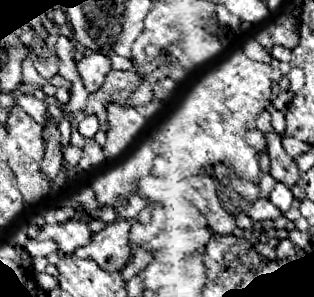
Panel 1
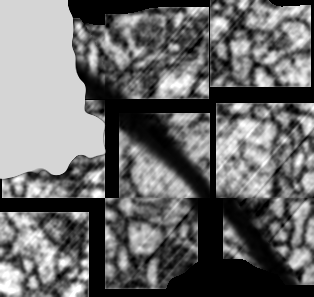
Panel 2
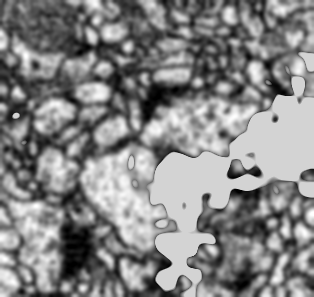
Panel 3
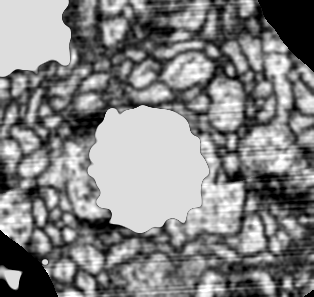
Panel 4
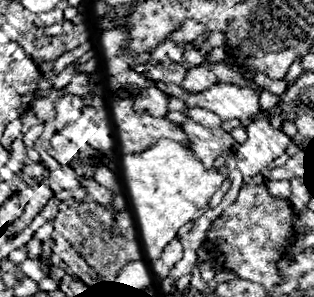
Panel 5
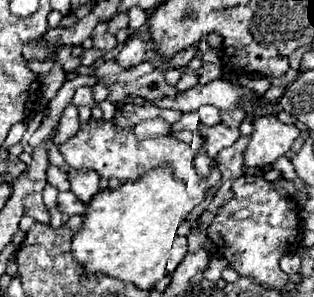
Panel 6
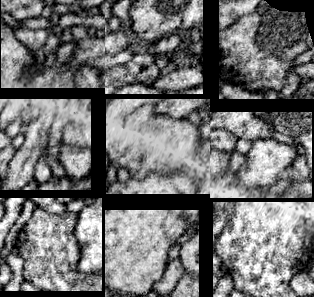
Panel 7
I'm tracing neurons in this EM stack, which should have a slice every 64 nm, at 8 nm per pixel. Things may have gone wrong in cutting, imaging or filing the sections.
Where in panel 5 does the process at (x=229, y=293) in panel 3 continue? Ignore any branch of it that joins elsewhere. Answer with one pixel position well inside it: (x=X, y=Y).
(x=137, y=275)

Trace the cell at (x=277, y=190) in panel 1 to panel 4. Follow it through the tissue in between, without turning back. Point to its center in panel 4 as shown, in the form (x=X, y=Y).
(x=21, y=83)

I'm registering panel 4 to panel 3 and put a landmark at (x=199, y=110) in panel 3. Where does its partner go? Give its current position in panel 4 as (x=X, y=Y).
(x=74, y=148)

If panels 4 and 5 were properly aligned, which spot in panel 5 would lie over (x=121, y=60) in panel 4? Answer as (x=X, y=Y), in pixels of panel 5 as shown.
(x=193, y=56)

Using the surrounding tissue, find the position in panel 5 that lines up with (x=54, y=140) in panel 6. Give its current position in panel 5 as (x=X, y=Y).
(x=55, y=136)

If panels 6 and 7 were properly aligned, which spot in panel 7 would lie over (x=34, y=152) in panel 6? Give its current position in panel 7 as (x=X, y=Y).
(x=28, y=135)

